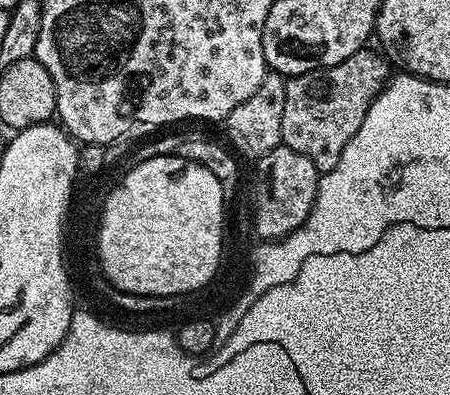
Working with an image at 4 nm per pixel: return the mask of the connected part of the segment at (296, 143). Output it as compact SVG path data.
M365 48L346 56L342 64L334 64L325 70L311 70L288 78L286 104L282 111L282 143L294 152L306 156L322 172L335 170L341 161L342 150L352 145L354 132L362 128L366 112L376 104L376 97L383 92L390 77L390 63L383 53Z

